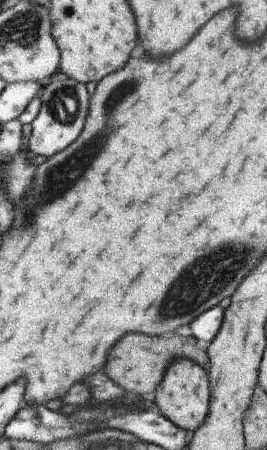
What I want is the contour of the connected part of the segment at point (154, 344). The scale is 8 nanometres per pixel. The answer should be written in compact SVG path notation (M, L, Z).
M138 333L124 335L110 351L110 379L126 391L138 393L142 397L151 397L155 394L155 388L164 379L170 359L174 363L178 357L186 357L186 359L202 365L204 369L209 367L208 353L199 349L196 341L194 337L180 337L180 335L172 335L168 339L166 337L148 337L148 335L138 335Z

